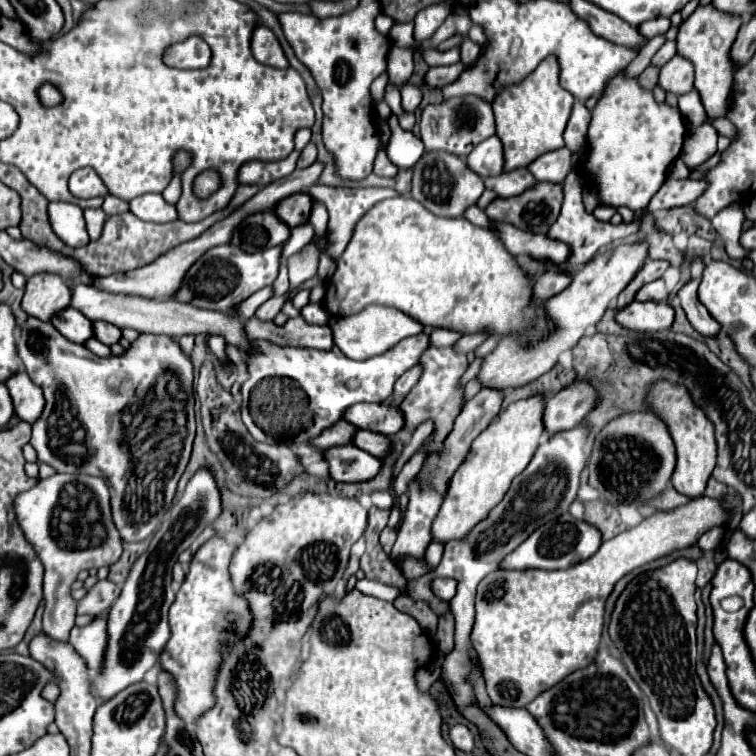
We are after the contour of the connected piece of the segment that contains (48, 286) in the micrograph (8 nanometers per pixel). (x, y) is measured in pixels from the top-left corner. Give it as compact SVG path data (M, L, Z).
M42 272L26 280L22 308L28 316L48 322L56 312L70 306L70 290L62 276Z

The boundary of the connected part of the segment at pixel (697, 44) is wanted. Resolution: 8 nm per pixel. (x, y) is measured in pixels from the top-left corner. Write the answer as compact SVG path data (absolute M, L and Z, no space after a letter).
M706 4L706 6L698 6L696 12L686 22L682 22L678 38L676 38L678 54L686 56L696 68L694 86L700 92L702 104L710 120L726 116L732 106L734 74L738 68L730 58L730 46L734 44L740 24L742 24L742 18L738 18L736 14L726 14L726 12L714 10L712 4Z

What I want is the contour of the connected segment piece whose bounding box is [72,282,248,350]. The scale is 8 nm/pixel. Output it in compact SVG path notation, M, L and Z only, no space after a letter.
M78 282L72 292L72 306L90 320L104 320L118 328L134 328L136 332L166 334L172 338L180 338L184 334L222 334L226 342L234 344L236 348L244 350L244 346L248 346L248 338L244 336L244 324L240 320L230 318L226 312L198 310L196 306L178 300L148 300L128 294L110 294L96 290L90 284Z

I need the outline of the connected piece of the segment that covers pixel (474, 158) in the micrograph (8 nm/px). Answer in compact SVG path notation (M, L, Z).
M490 136L482 140L466 158L466 164L470 170L480 174L482 178L498 176L504 170L504 154L502 154L502 142L498 136Z

